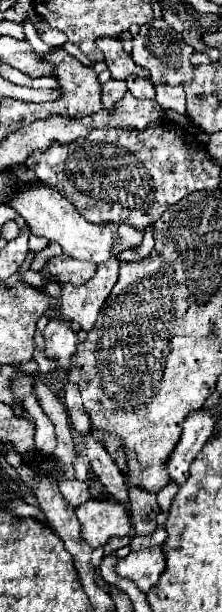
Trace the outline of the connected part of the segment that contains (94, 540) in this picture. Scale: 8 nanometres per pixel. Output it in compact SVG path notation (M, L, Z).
M88 500L76 508L82 524L82 538L92 546L104 546L112 536L126 536L132 530L128 510L114 500Z

